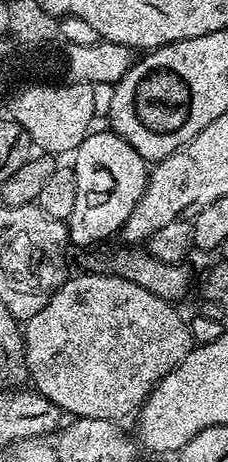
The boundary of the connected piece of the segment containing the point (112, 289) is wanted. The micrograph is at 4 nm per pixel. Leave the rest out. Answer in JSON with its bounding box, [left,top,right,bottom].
[22,274,193,422]

